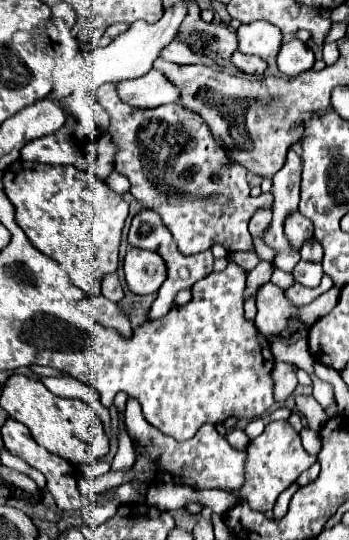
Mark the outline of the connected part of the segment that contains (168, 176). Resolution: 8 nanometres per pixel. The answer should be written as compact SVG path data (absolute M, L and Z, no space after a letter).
M104 83L96 91L98 101L110 113L110 137L118 145L116 153L116 171L128 177L130 193L148 209L156 211L164 225L172 231L178 249L184 255L194 255L210 249L214 243L224 245L232 251L254 251L252 235L248 231L248 221L258 209L272 207L272 193L262 193L258 197L250 197L250 185L246 181L246 169L236 165L236 161L228 161L228 153L224 147L214 141L212 133L208 133L208 125L204 119L184 109L180 103L168 103L154 109L140 109L120 101L116 93L116 83Z

